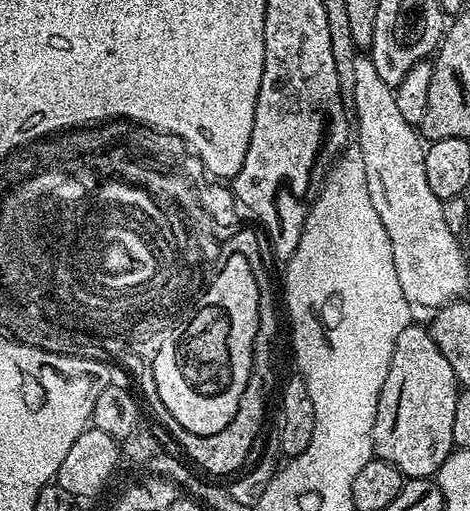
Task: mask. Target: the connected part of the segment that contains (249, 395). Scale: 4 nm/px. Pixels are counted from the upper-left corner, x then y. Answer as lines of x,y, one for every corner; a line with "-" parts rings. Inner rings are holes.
253,374
246,382
246,390
242,390
242,398
238,398
238,410
234,410
234,418
230,418
230,422
226,422
226,427
218,430
218,434
206,434
205,436
192,434
190,430
180,429
180,425
177,425
176,421
172,420
170,416
166,416
164,421
159,424
159,427
163,431
168,431
180,443
181,449
179,448
179,451
201,473
207,474
212,478
228,475
228,477
231,477
233,474
239,473
249,463
248,455
251,454
252,447
255,446
256,439
259,438
260,431
264,428
264,411
267,408
268,396
264,393
264,384
259,380
259,375
-
244,463
246,464
243,466
-
231,472
236,473
231,474

